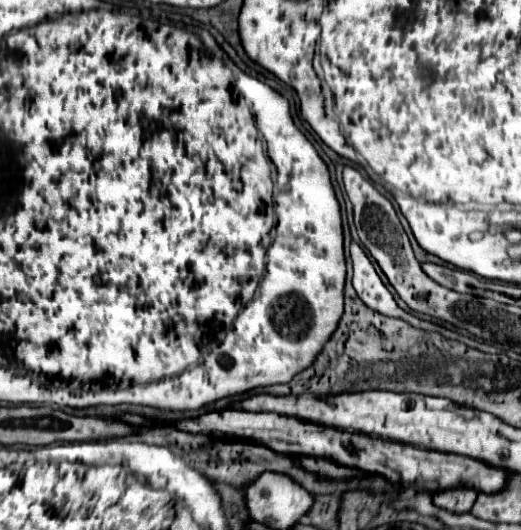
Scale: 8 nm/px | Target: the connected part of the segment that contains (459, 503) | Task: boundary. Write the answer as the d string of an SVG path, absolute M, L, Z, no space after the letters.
M444 490L442 494L434 494L432 502L438 508L444 508L454 514L466 514L472 510L478 494L470 494L470 490Z

